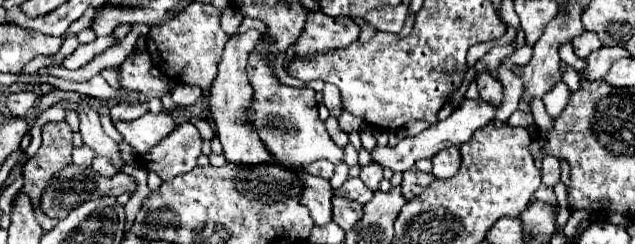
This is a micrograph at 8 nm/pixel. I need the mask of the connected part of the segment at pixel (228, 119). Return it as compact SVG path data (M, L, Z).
M248 30L246 34L232 36L224 48L222 62L218 66L218 76L214 78L210 86L210 112L212 120L218 128L218 138L224 146L224 156L232 164L240 166L260 166L260 164L278 164L278 160L266 150L264 142L258 138L258 132L254 130L254 122L250 120L250 106L254 102L254 92L246 76L246 62L254 46L260 42L260 32L258 30Z

